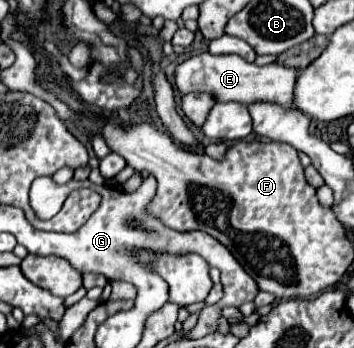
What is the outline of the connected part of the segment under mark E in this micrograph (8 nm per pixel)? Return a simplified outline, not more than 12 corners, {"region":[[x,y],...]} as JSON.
{"region":[[202,52],[174,70],[182,96],[290,106],[298,70]]}

